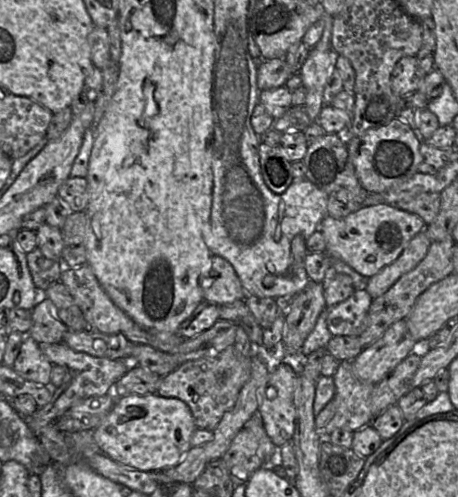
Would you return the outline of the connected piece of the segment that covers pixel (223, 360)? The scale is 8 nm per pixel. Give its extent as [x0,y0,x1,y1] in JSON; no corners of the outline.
[156,345,250,432]

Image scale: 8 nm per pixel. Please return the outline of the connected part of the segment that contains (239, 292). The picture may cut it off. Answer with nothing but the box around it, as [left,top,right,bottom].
[200,255,247,306]

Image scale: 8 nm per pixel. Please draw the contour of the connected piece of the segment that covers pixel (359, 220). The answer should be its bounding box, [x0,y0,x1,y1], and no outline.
[319,204,426,278]

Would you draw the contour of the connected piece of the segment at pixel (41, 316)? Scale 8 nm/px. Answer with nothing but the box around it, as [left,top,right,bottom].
[25,299,68,343]

